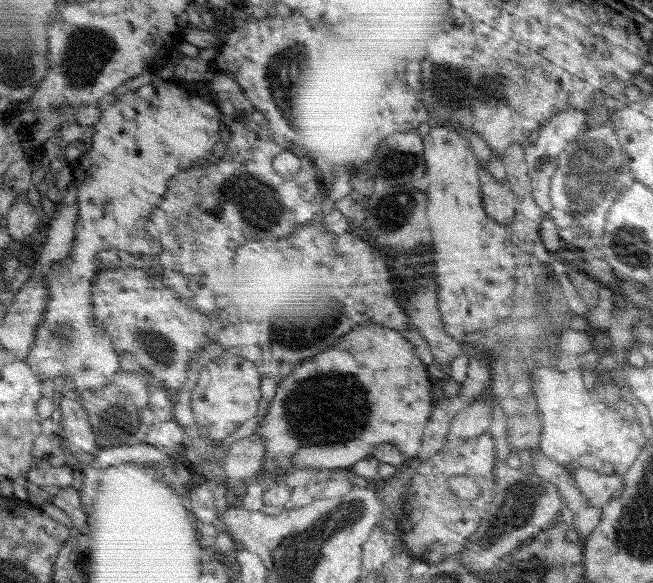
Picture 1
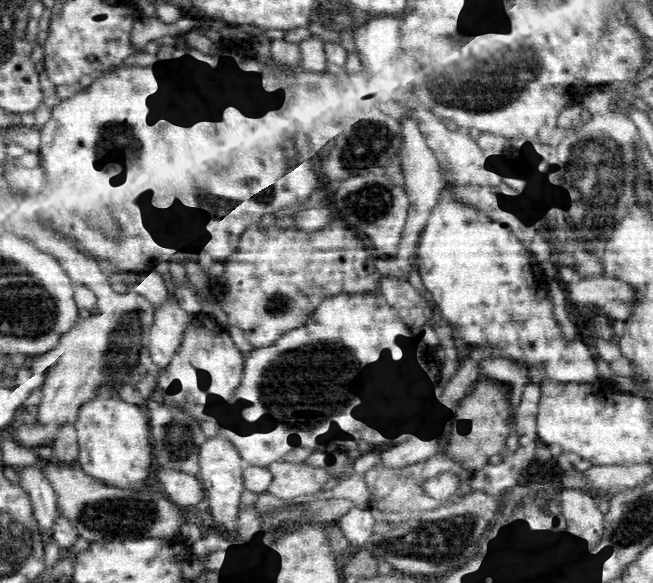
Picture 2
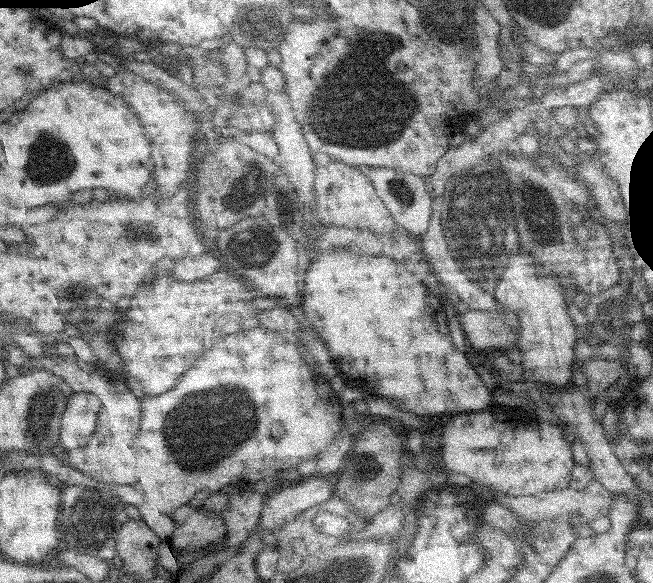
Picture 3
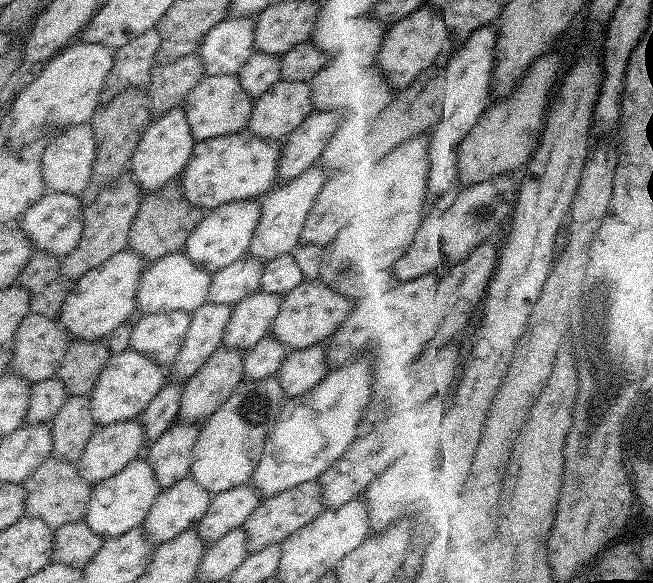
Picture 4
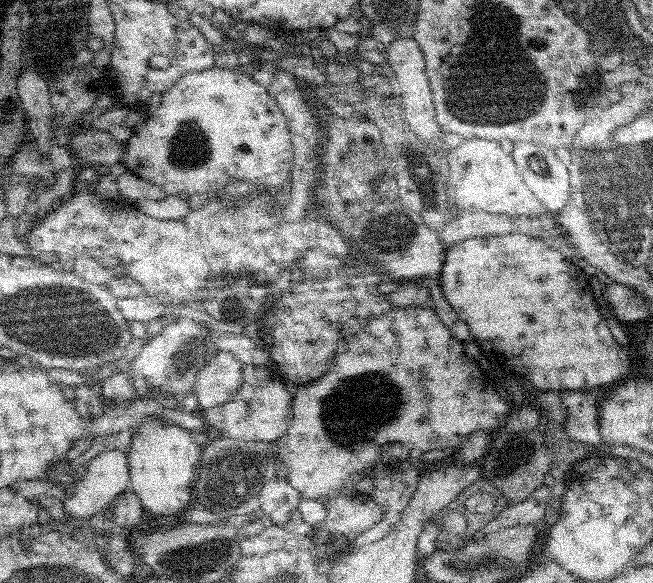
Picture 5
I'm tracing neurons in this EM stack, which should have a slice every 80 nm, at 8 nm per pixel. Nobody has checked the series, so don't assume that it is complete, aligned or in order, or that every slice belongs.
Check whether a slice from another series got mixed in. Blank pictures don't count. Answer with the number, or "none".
4

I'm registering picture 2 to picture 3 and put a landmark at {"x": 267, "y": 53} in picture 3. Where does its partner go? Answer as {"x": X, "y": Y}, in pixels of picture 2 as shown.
{"x": 341, "y": 45}

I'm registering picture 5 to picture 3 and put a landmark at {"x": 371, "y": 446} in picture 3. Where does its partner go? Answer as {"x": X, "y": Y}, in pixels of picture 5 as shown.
{"x": 523, "y": 421}

